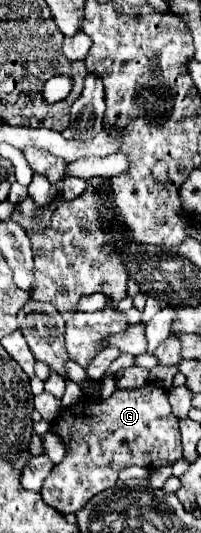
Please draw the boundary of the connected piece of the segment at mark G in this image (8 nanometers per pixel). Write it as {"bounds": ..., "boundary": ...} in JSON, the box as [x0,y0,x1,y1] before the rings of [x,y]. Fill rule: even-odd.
{"bounds":[42,384,182,514],"boundary":[[[146,384],[144,388],[136,390],[116,390],[112,398],[98,400],[98,402],[82,402],[80,406],[70,406],[64,410],[58,420],[54,422],[56,434],[66,444],[66,456],[60,464],[54,466],[50,476],[44,480],[42,486],[42,498],[48,506],[62,514],[76,514],[90,502],[92,496],[98,492],[112,488],[118,480],[118,474],[128,466],[142,466],[148,470],[174,466],[182,458],[182,442],[180,442],[180,428],[178,418],[172,414],[172,408],[168,404],[168,392],[160,386]]]}

